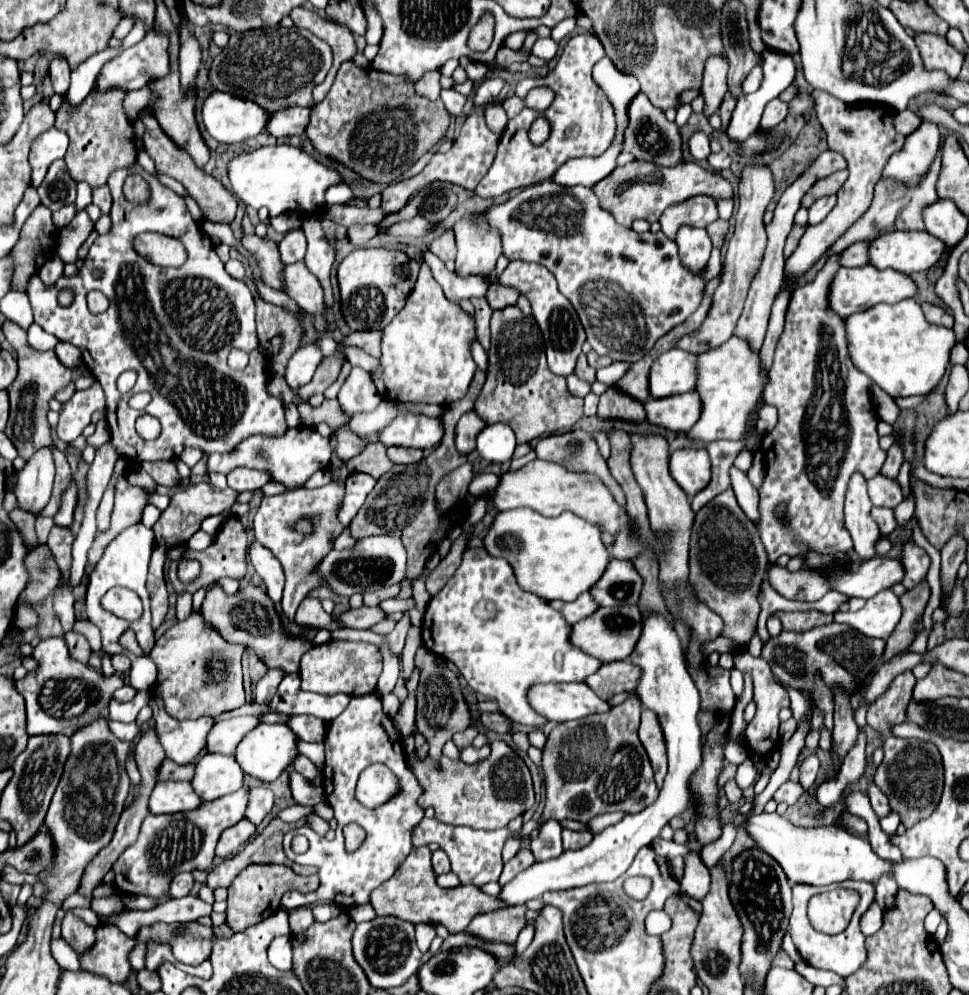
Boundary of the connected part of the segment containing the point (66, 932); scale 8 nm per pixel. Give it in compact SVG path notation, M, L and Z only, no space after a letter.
M71 909L67 911L65 919L63 919L63 931L61 937L71 943L71 947L81 953L83 949L87 951L87 947L91 947L91 943L95 943L95 929L89 927L83 919L79 919Z

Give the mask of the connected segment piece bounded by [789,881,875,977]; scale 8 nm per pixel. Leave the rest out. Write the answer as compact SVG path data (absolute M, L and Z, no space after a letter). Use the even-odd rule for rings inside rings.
M855 881L841 883L841 887L853 887L853 889L861 895L861 901L859 901L859 905L857 905L857 909L855 909L855 915L853 915L849 927L847 927L843 933L839 933L839 935L825 935L825 933L821 933L821 931L815 931L815 929L811 927L809 919L807 919L807 901L809 901L813 895L817 895L817 893L829 889L829 887L793 887L793 913L791 913L791 923L789 923L789 927L791 927L793 943L795 943L795 947L799 949L801 957L805 959L807 965L811 965L811 967L815 967L815 969L827 969L827 971L833 971L833 973L837 973L837 975L841 975L841 977L847 977L847 975L851 975L855 969L859 969L859 967L863 965L863 959L865 959L865 955L867 955L865 945L863 945L863 933L861 933L861 929L859 929L859 917L861 917L861 915L867 911L867 907L875 901L875 889L873 889L869 883L855 883Z

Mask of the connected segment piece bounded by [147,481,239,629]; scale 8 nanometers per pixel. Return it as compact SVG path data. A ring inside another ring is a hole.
M207 481L203 483L197 483L197 485L189 485L181 491L177 491L169 503L169 507L161 513L159 521L153 525L153 533L155 533L155 549L153 549L153 555L151 555L151 563L149 563L149 577L147 577L147 589L149 589L149 595L151 595L151 611L153 611L153 627L157 629L161 623L163 623L163 617L167 613L167 585L165 585L165 577L163 577L163 565L167 561L167 549L171 547L179 547L179 545L185 545L189 541L189 537L193 533L199 531L201 527L201 521L211 517L211 515L223 515L231 509L231 505L235 503L235 497L239 493L233 491L231 487L223 489L223 491L217 491L213 489Z

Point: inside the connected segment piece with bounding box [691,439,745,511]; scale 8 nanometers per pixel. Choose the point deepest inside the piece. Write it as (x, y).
(722, 453)

